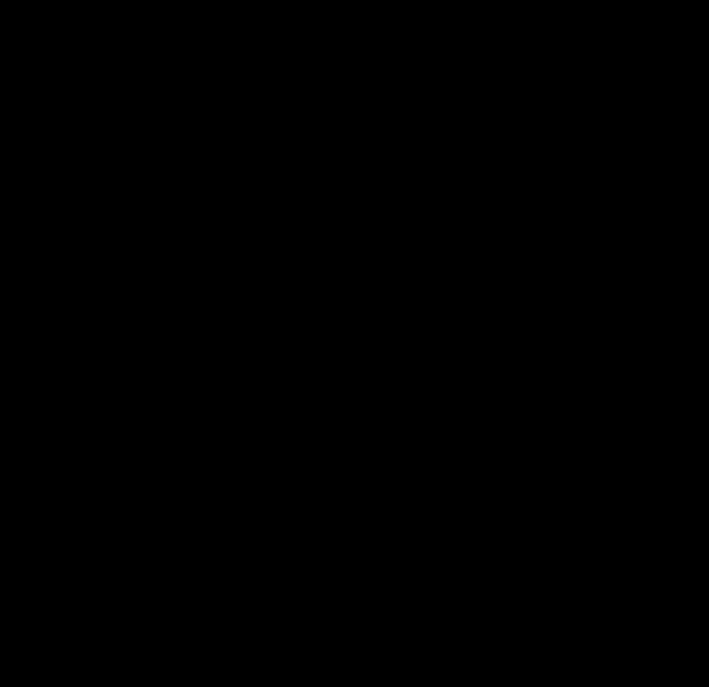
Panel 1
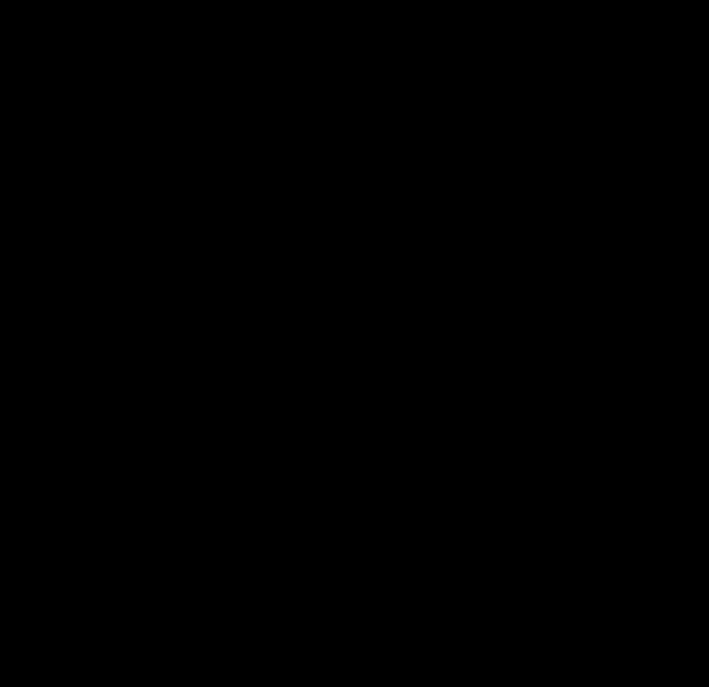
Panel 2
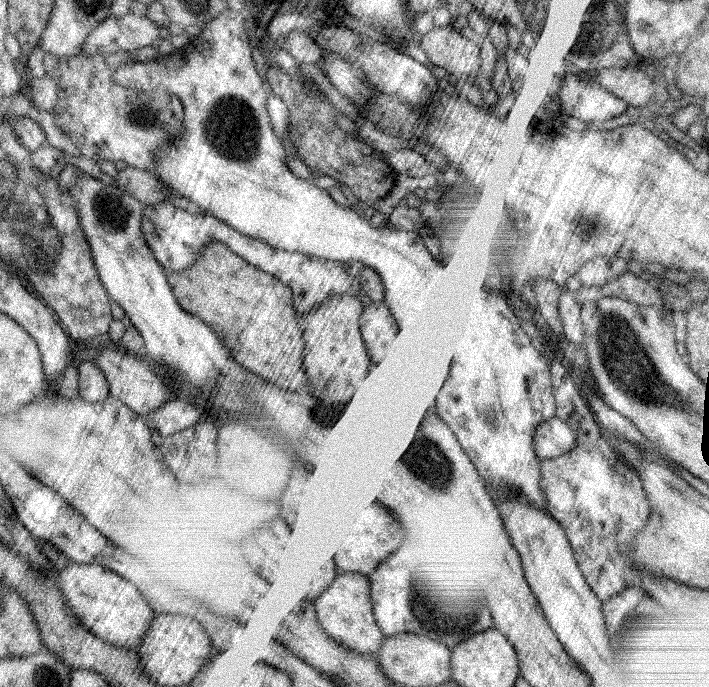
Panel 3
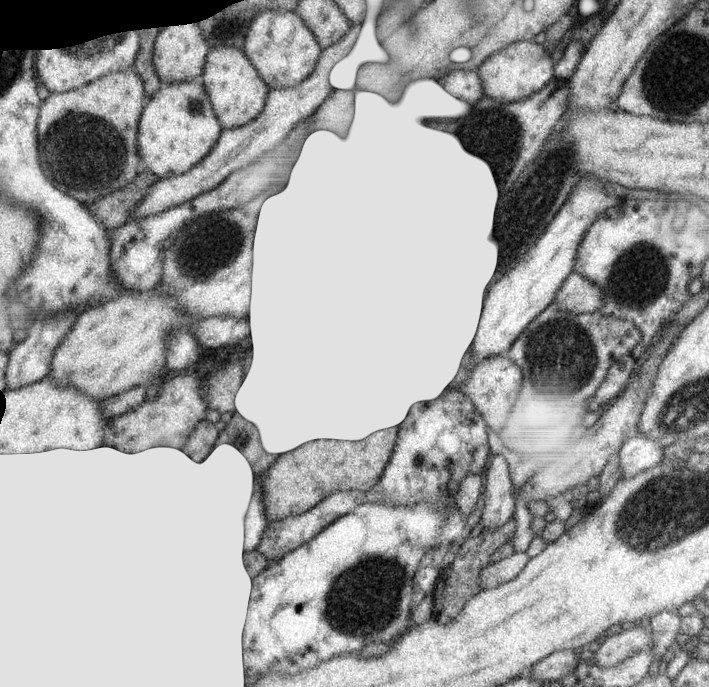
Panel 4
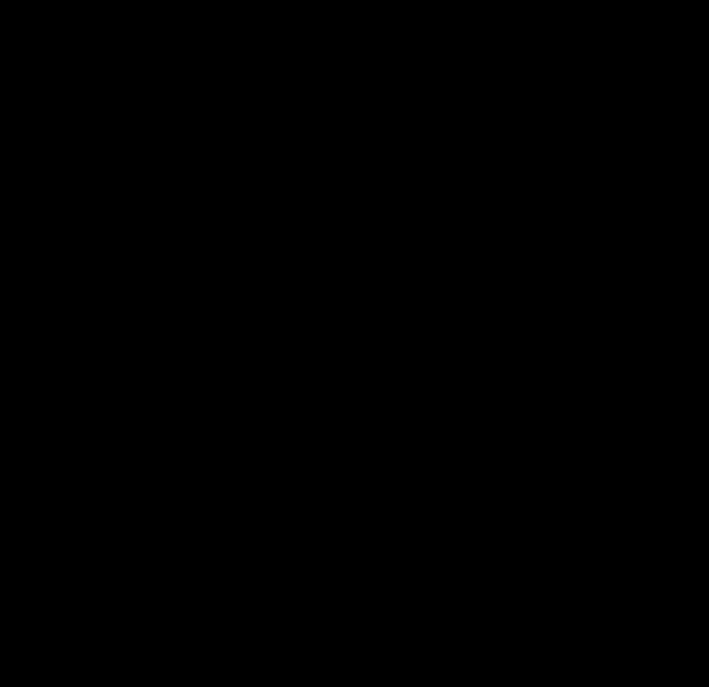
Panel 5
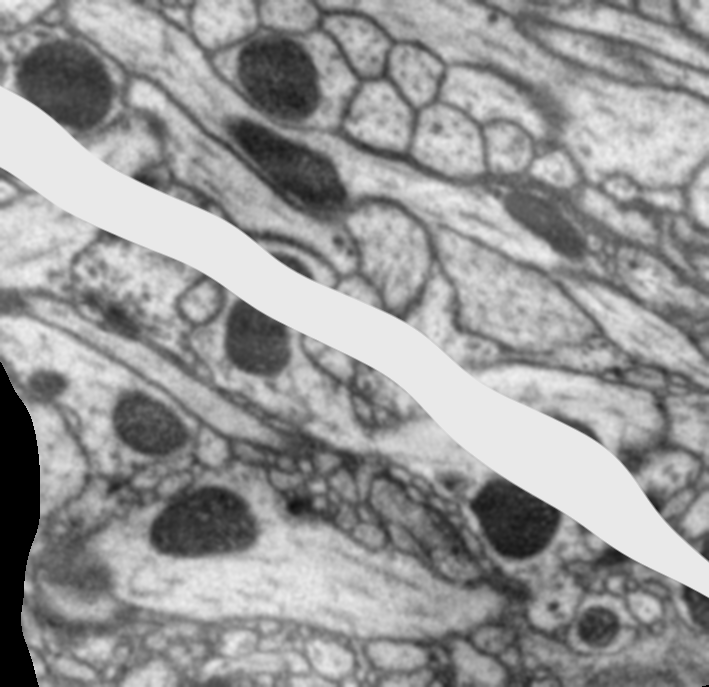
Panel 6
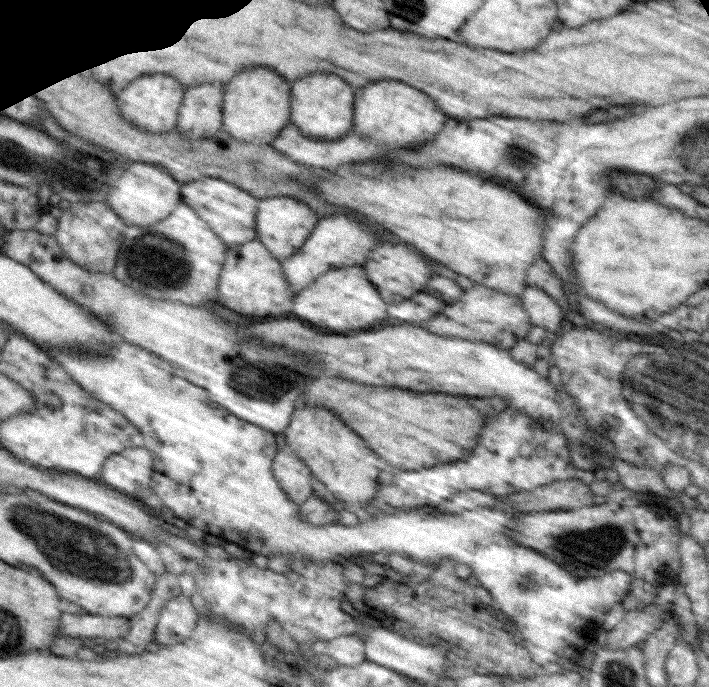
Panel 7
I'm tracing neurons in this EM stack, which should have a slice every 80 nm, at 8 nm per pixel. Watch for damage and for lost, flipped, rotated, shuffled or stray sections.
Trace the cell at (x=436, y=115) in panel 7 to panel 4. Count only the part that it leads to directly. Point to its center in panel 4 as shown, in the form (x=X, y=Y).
(x=179, y=126)

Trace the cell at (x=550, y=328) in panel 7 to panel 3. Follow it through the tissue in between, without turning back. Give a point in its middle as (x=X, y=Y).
(x=93, y=385)

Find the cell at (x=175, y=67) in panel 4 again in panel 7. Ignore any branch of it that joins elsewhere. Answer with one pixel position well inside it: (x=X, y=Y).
(x=361, y=7)

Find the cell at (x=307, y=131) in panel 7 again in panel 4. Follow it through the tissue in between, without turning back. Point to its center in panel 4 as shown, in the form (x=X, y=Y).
(x=237, y=92)

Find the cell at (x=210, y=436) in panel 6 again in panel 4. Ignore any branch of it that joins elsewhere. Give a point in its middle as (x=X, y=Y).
(x=639, y=452)

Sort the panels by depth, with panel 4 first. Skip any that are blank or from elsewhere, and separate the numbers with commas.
4, 6, 3, 7

